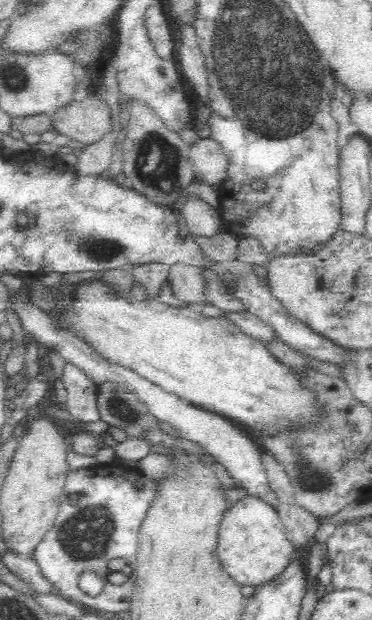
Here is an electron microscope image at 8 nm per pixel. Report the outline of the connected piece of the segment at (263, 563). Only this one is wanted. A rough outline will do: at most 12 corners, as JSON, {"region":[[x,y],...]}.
{"region":[[258,495],[231,505],[217,555],[239,583],[273,579],[296,551]]}

